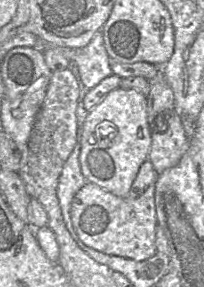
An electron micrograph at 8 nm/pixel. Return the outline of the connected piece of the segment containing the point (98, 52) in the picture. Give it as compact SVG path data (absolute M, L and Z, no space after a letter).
M102 30L94 34L87 46L76 49L75 63L87 90L93 89L102 80L113 74Z

